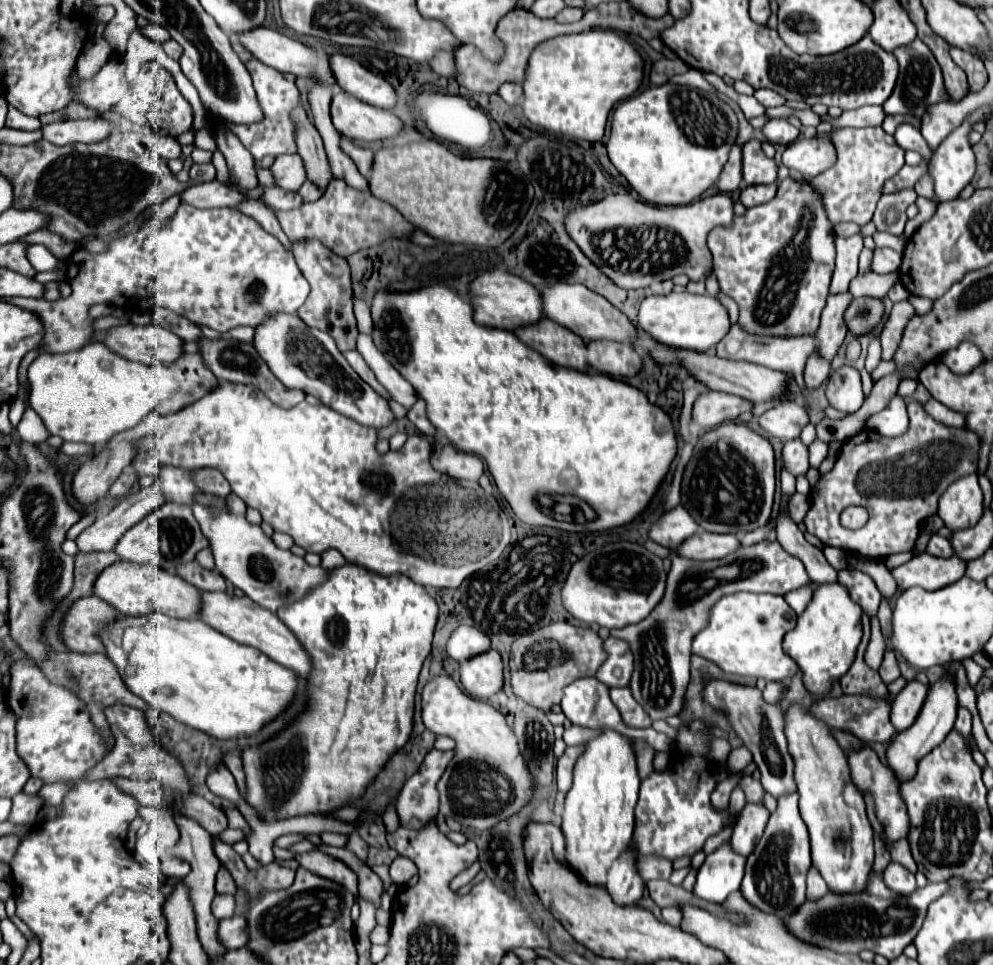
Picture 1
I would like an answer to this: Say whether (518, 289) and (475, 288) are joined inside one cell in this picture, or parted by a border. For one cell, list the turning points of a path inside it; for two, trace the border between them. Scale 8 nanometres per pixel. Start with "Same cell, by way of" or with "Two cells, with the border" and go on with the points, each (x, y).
Same cell, by way of (496, 291)

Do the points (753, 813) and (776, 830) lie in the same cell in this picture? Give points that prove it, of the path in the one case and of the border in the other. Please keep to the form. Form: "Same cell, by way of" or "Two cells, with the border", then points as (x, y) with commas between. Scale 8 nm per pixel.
Two cells, with the border (747, 857), (751, 854), (751, 851), (754, 851), (759, 839), (764, 835), (764, 830), (771, 814)

